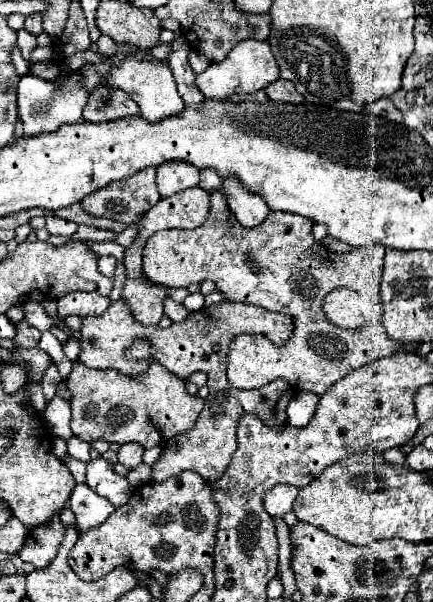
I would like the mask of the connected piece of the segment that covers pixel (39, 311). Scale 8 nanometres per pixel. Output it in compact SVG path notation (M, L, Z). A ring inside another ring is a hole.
M25 301L25 321L37 327L39 331L45 331L51 325L55 325L55 321L45 313L41 303L35 303L35 301Z

